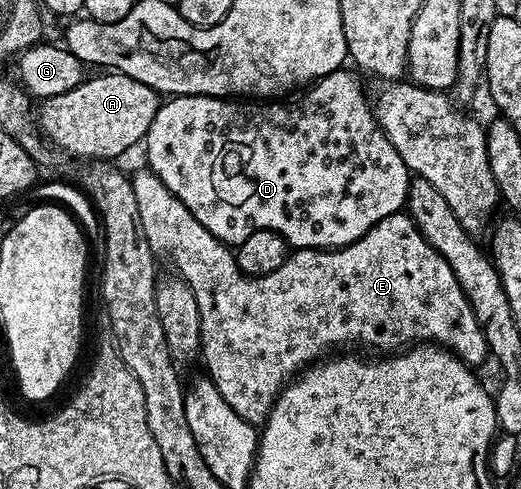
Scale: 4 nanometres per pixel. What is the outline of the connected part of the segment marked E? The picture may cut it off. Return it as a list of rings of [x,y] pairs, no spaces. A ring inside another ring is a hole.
[[[141,166],[137,173],[132,173],[131,179],[133,181],[133,189],[135,190],[135,203],[139,205],[139,222],[143,226],[143,234],[149,239],[151,250],[158,257],[166,256],[177,267],[174,268],[176,275],[188,282],[189,288],[195,294],[195,302],[199,302],[201,356],[203,361],[205,360],[206,366],[209,367],[207,375],[210,380],[215,382],[219,394],[223,394],[227,406],[231,406],[231,410],[235,410],[235,414],[239,414],[239,418],[243,418],[249,424],[254,426],[264,425],[265,420],[269,417],[270,410],[273,409],[273,403],[276,402],[277,395],[280,394],[282,388],[310,362],[320,361],[326,354],[332,353],[334,350],[344,349],[341,348],[344,344],[362,344],[365,348],[373,347],[377,351],[374,353],[377,354],[393,354],[406,346],[432,342],[442,348],[448,348],[464,364],[470,366],[478,366],[477,364],[484,362],[485,356],[487,360],[487,357],[490,355],[489,347],[485,341],[485,329],[479,326],[479,322],[471,310],[471,302],[463,294],[463,290],[459,286],[451,266],[427,243],[421,231],[411,222],[407,222],[407,216],[404,211],[396,212],[387,218],[383,218],[378,224],[371,226],[371,230],[367,230],[367,234],[363,234],[363,238],[351,242],[345,248],[331,248],[328,250],[299,248],[285,259],[283,266],[279,266],[279,270],[271,270],[271,274],[266,276],[251,277],[244,276],[237,268],[237,258],[231,251],[230,245],[222,244],[219,238],[215,238],[215,234],[207,231],[193,217],[191,210],[187,210],[187,206],[183,206],[183,202],[179,202],[179,198],[175,198],[175,194],[171,194],[171,190],[167,190],[167,186],[163,186],[160,178],[154,172],[150,172],[148,167]]]

